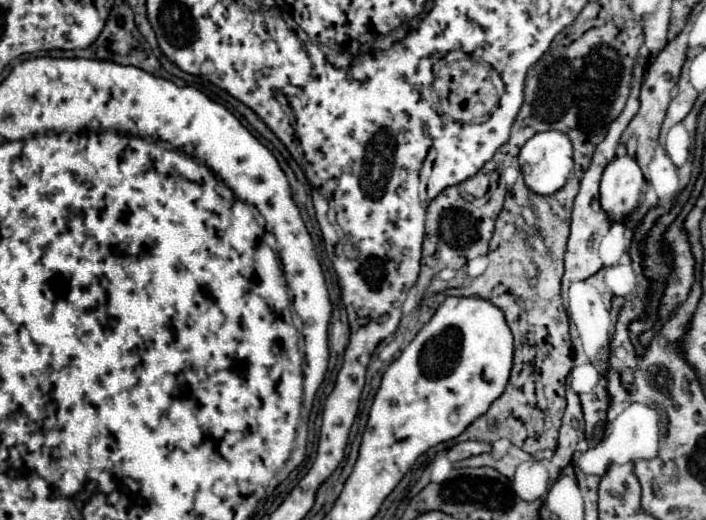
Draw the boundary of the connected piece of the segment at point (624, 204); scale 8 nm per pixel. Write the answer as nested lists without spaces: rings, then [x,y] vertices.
[[[615,157],[601,179],[599,205],[611,215],[611,223],[629,221],[643,189],[643,173],[635,157]]]

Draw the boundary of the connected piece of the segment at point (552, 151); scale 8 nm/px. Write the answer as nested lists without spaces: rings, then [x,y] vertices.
[[[543,131],[543,133],[533,135],[521,147],[521,153],[519,153],[519,163],[521,163],[525,185],[533,193],[537,193],[537,195],[551,195],[551,193],[559,191],[565,185],[567,175],[573,169],[573,157],[571,157],[571,153],[573,153],[571,141],[561,131]]]

